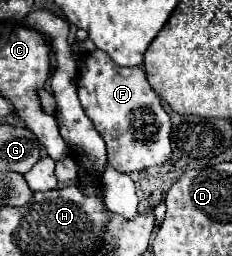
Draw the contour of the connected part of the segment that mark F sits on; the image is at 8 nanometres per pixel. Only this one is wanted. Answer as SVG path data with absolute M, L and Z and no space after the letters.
M95 49L93 53L87 53L83 57L83 63L79 67L77 77L77 93L83 111L99 131L99 135L105 139L109 165L113 165L121 173L133 173L143 171L149 167L161 167L171 159L171 119L167 111L163 109L161 97L155 93L155 89L147 83L145 69L143 67L119 67L115 61L109 59L109 55L101 49Z

